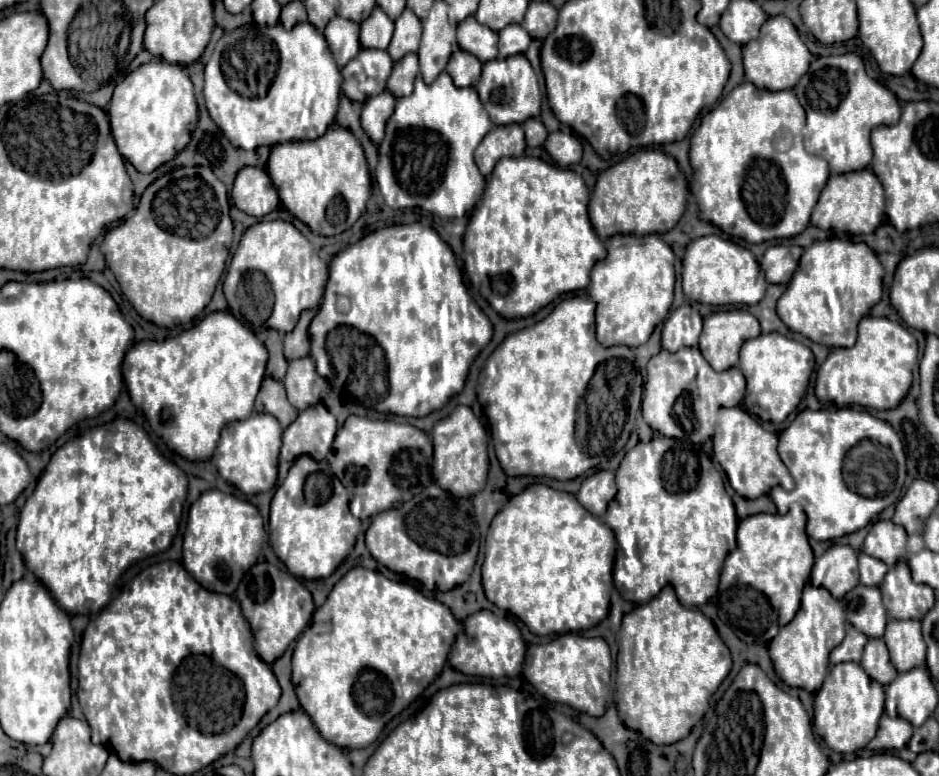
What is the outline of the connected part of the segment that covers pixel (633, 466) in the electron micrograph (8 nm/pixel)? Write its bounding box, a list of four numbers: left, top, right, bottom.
[603,437,737,607]

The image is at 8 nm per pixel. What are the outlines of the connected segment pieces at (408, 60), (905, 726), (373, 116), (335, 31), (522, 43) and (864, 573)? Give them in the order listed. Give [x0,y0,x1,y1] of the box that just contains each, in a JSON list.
[[387,53,419,97],[866,715,913,751],[361,91,395,145],[325,17,361,67],[499,25,531,59],[859,553,889,587]]

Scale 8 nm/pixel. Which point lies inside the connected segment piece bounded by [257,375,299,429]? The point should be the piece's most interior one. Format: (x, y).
(272, 399)

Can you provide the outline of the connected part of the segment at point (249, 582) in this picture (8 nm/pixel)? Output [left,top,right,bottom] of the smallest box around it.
[235,561,315,663]

